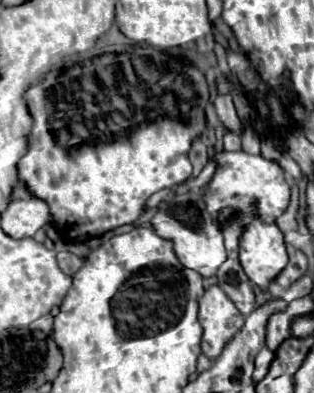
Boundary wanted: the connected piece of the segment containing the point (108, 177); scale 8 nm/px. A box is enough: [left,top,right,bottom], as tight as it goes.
[19,69,209,241]

